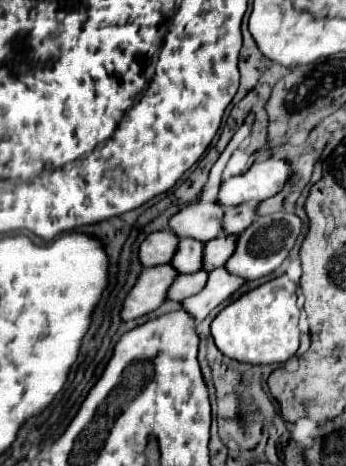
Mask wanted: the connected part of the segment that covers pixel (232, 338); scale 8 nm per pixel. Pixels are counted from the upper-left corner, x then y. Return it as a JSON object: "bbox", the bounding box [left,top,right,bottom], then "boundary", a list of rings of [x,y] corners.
{"bbox":[211,275,299,363],"boundary":[[[281,275],[229,303],[211,323],[217,349],[241,363],[285,363],[299,349],[299,307],[295,283]]]}

